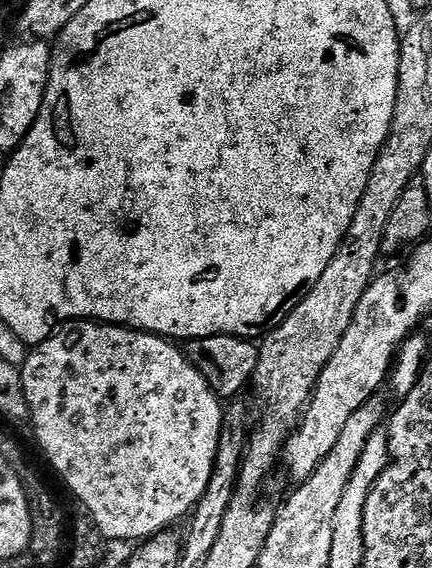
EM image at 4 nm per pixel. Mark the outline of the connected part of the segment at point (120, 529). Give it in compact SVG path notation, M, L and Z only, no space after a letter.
M86 319L66 324L46 341L32 346L29 358L20 366L33 433L46 459L85 504L92 524L110 542L140 543L176 526L176 521L186 520L197 508L207 483L211 483L223 401L176 347L172 340L153 333Z

